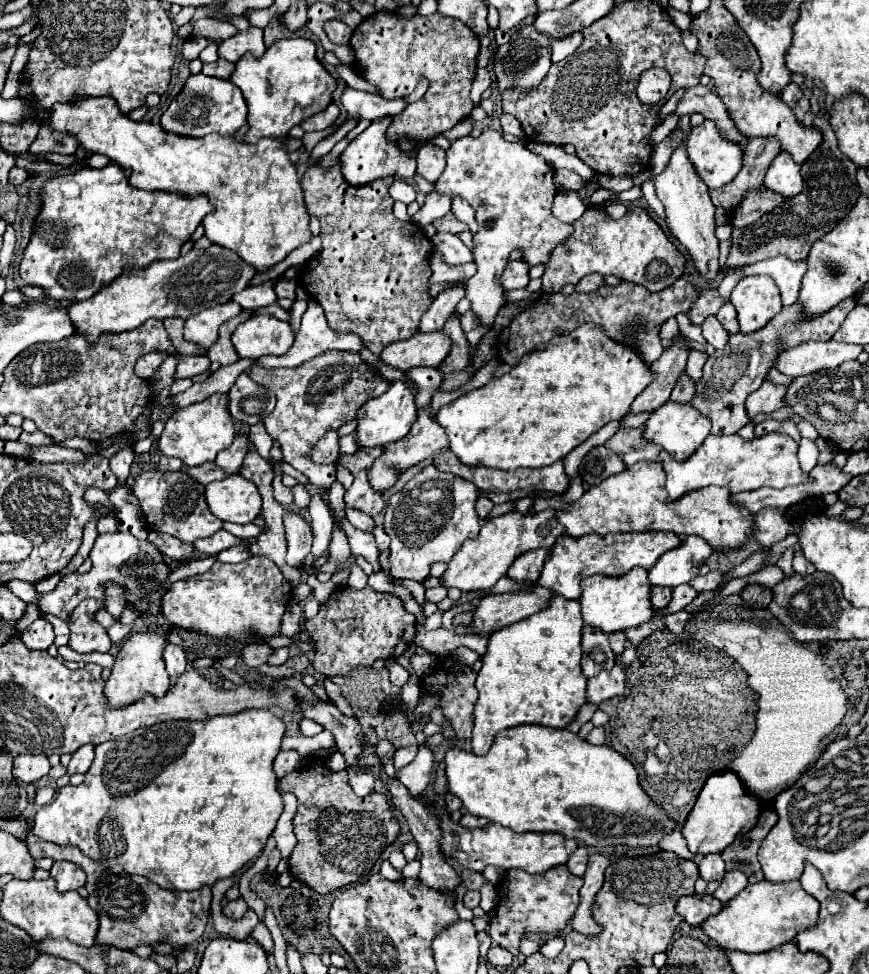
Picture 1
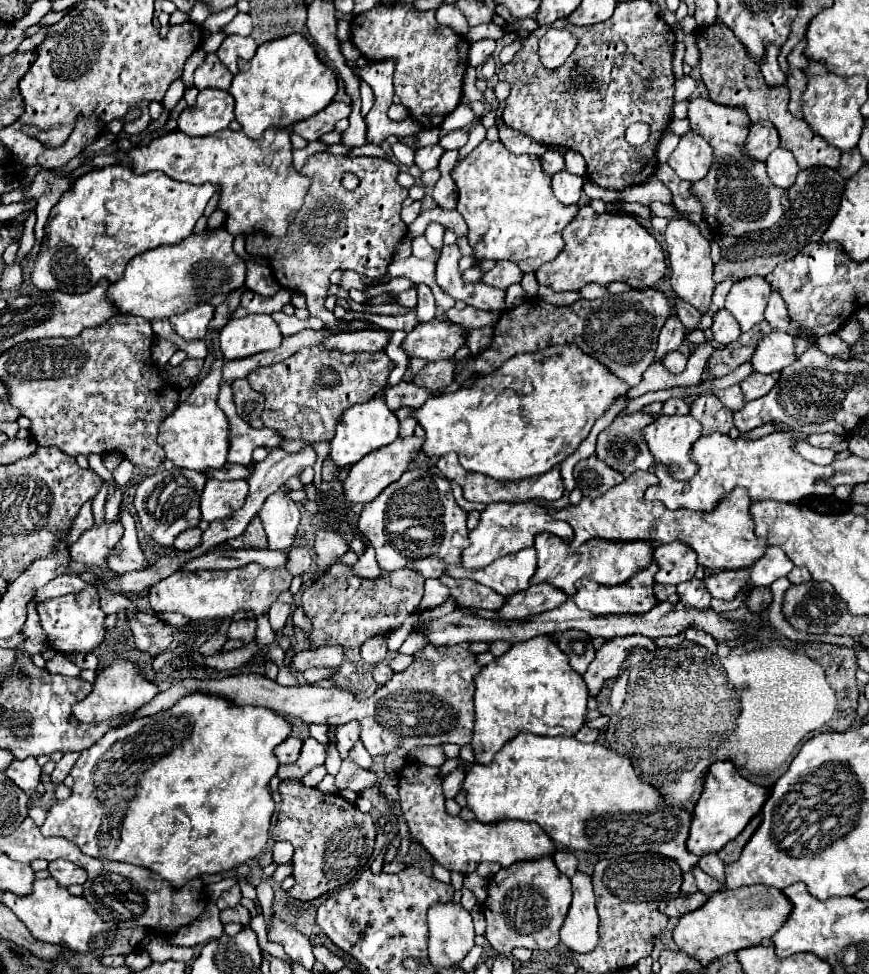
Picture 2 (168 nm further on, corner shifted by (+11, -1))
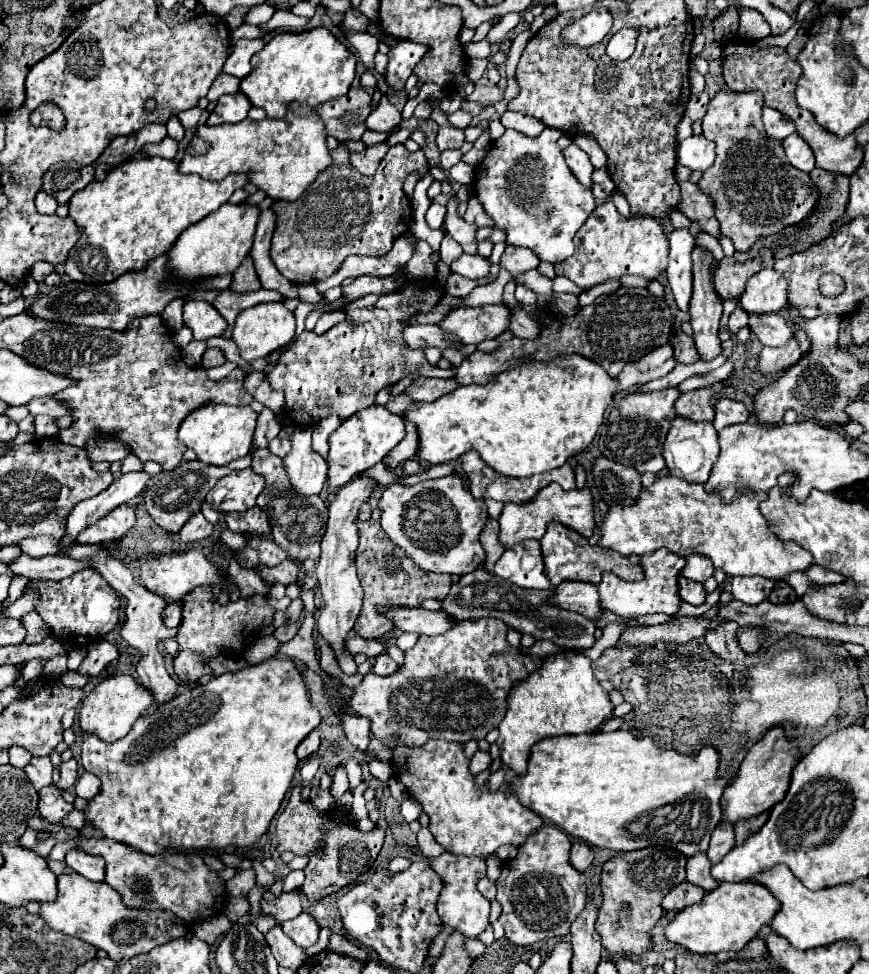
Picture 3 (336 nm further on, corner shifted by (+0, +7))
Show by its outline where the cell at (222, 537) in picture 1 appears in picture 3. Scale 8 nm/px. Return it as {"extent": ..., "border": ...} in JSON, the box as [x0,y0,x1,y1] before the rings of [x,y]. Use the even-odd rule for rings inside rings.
{"extent":[178,513,214,545],"border":[[[202,513],[192,515],[192,519],[188,519],[188,521],[184,523],[184,529],[180,529],[180,533],[178,533],[180,541],[186,543],[186,545],[194,545],[194,543],[206,541],[206,539],[210,539],[212,535],[214,535],[214,525],[208,523]]]}

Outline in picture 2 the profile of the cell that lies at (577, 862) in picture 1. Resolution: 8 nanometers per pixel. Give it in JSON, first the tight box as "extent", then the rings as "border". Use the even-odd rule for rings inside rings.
{"extent":[553,851,577,877],"border":[[[557,851],[553,855],[553,861],[555,861],[557,869],[567,877],[573,877],[573,873],[577,871],[577,857],[571,851]]]}

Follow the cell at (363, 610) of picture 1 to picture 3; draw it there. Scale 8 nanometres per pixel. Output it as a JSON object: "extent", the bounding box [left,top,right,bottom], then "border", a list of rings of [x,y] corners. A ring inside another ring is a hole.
{"extent":[354,519,452,639],"border":[[[356,519],[360,545],[356,551],[356,567],[358,577],[364,587],[364,605],[360,611],[360,617],[354,625],[354,633],[364,639],[380,639],[384,633],[390,631],[392,621],[386,617],[380,617],[376,613],[376,605],[404,605],[404,607],[418,607],[424,599],[444,599],[450,591],[452,579],[444,573],[430,573],[420,569],[398,545],[388,539],[382,525],[378,521],[360,521]]]}

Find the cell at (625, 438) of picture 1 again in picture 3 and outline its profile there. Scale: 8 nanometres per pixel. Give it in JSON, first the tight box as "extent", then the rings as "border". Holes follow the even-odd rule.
{"extent":[598,387,680,473],"border":[[[668,387],[662,391],[650,391],[650,393],[630,393],[616,403],[606,419],[604,425],[598,431],[598,449],[606,459],[612,459],[616,463],[628,465],[638,469],[640,473],[658,473],[664,469],[664,457],[662,447],[666,441],[666,433],[670,429],[670,419],[676,417],[674,403],[680,397],[678,387]]]}

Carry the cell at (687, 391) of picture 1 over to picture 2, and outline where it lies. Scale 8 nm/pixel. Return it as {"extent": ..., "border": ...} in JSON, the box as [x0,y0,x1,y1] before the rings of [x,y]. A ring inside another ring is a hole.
{"extent":[663,397,689,415],"border":[[[681,397],[667,399],[663,403],[663,415],[687,415],[687,413],[689,413],[689,405]]]}

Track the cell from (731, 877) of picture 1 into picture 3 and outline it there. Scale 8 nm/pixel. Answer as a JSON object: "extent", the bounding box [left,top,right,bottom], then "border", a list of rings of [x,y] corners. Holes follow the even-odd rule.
{"extent":[708,821,734,865],"border":[[[722,821],[710,839],[710,847],[708,847],[708,859],[712,861],[712,865],[716,865],[718,861],[722,861],[722,857],[734,847],[734,827],[728,821]]]}

